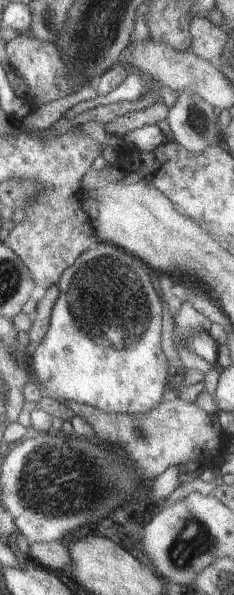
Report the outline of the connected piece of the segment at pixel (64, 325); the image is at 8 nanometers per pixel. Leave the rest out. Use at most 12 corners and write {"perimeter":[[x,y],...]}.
{"perimeter":[[98,242],[30,349],[40,394],[107,413],[164,399],[162,304]]}

